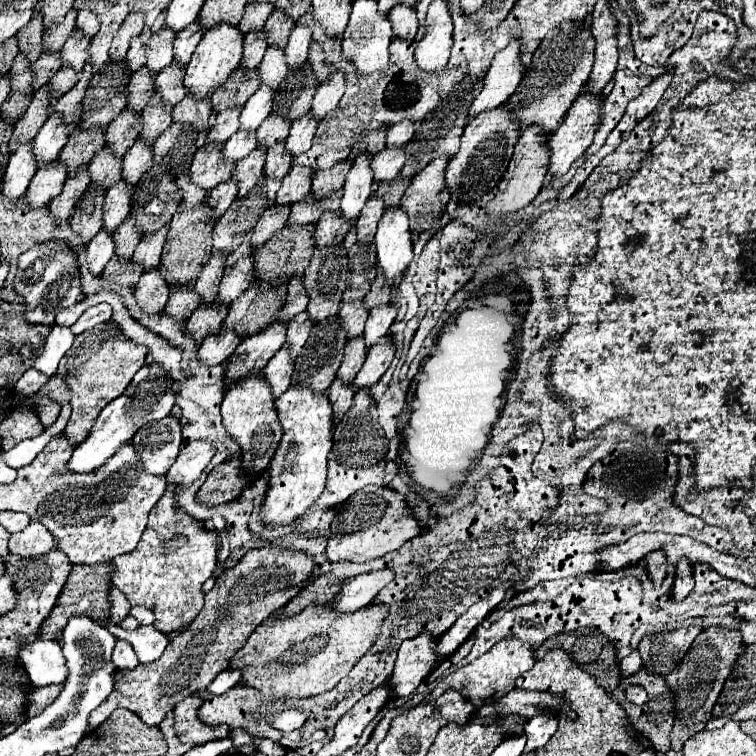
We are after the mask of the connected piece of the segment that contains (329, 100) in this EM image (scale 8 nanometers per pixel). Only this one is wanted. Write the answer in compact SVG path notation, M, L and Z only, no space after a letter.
M331 71L329 77L319 85L315 97L313 97L313 115L317 121L321 121L329 111L333 111L345 93L345 73L343 71Z

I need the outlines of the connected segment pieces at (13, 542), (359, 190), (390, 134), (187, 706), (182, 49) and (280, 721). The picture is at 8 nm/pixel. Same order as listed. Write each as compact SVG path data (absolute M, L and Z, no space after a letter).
M31 521L21 533L13 533L9 539L9 551L21 559L33 559L55 549L55 537L39 521Z
M361 153L359 157L355 157L353 167L347 173L341 199L341 213L345 215L345 221L351 221L361 215L361 209L373 191L371 157L373 157L371 153Z
M403 119L401 123L391 125L389 131L387 131L387 147L393 147L393 149L405 147L411 141L413 131L415 131L415 121L413 119Z
M197 695L187 697L175 707L175 731L181 743L203 745L215 739L223 739L229 735L229 727L205 727L201 719L197 719L197 707L201 707L203 699Z
M193 21L189 27L185 27L185 29L179 31L179 35L175 39L175 61L179 61L181 65L189 63L195 47L199 45L199 41L203 37L203 31L205 29L197 21Z
M285 709L283 713L279 713L275 717L265 717L265 721L279 731L295 731L307 721L307 717L309 717L307 713L301 713L295 709Z

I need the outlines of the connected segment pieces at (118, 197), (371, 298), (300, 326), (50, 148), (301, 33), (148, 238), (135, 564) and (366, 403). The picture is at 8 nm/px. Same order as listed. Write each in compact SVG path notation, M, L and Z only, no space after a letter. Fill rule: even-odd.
M125 179L117 181L113 187L107 189L105 195L105 205L103 205L103 229L109 229L111 233L119 227L119 223L127 217L129 213L129 205L131 205L131 195L133 189L129 187L129 183L125 183Z
M375 277L371 291L365 295L365 305L369 305L369 309L373 309L375 305L387 303L391 299L391 287L389 283L385 283L383 277Z
M303 311L301 315L295 315L289 321L289 327L287 327L287 343L289 343L289 351L291 351L291 357L293 359L301 353L307 337L309 337L311 327L313 327L313 321L311 321L311 317L309 317L307 311Z
M61 113L49 115L37 137L33 139L33 151L39 167L45 163L53 163L59 157L59 151L65 147L69 137L69 125L63 121Z
M295 25L289 43L285 47L287 63L291 69L297 69L307 61L309 45L311 45L311 29L307 25Z
M167 225L161 227L159 231L155 231L153 235L145 235L133 253L133 263L143 265L145 271L157 267L161 249L165 245L165 235L167 235Z
M169 487L163 493L163 497L157 501L153 511L149 513L149 523L147 523L143 537L141 537L139 545L135 547L135 551L113 559L113 565L115 565L113 585L129 599L131 605L149 607L157 617L157 621L153 625L159 631L163 631L163 633L179 631L179 627L189 625L203 607L203 589L201 587L213 575L213 569L217 563L217 543L219 543L217 537L219 535L213 529L203 527L195 517L191 517L179 509L175 487Z
M365 387L365 391L357 391L351 409L345 413L345 417L335 425L335 439L333 439L333 453L335 457L347 465L347 467L371 467L385 459L385 453L389 449L389 439L385 439L385 433L377 419L377 407L371 397L371 389ZM357 447L357 449L351 449Z

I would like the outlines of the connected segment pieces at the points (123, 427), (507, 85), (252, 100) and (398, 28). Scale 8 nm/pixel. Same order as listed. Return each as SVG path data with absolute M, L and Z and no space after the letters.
M151 363L151 365L145 365L141 367L133 381L129 383L129 387L125 389L125 393L117 399L113 399L97 417L89 437L73 451L73 457L69 459L67 467L71 471L77 471L77 473L89 473L97 467L101 467L115 451L121 443L127 443L131 441L131 437L137 433L137 429L149 421L157 421L157 419L163 419L171 413L173 405L175 405L175 381L169 377L169 373L157 365L157 363Z
M513 39L505 49L501 49L495 55L485 75L485 85L469 109L469 117L475 117L481 111L505 103L517 89L519 81L523 79L523 73L525 73L525 65L521 61L521 45L517 39Z
M261 85L261 87L249 97L249 101L245 103L243 113L241 113L241 129L251 129L251 131L255 131L255 129L263 123L263 119L271 113L275 91L277 91L277 89L273 89L273 87Z
M405 5L393 7L389 11L389 21L393 23L395 37L401 37L401 39L413 39L419 29L419 19L417 19L415 7L405 7Z

